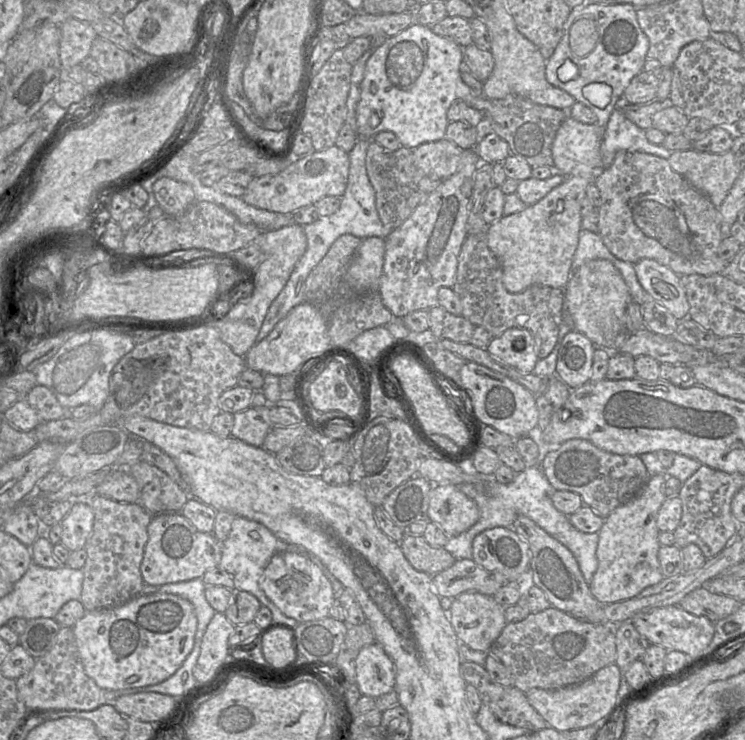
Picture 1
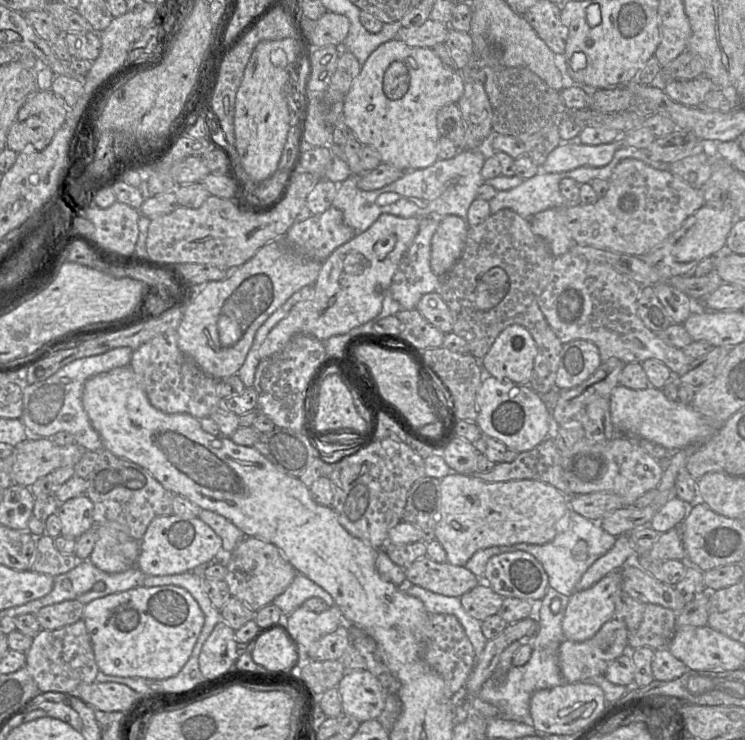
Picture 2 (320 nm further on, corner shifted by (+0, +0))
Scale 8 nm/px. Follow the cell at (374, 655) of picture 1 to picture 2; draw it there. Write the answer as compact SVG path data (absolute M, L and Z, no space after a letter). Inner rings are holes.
M367 669L346 672L337 689L343 714L359 722L377 719L385 707L383 688Z

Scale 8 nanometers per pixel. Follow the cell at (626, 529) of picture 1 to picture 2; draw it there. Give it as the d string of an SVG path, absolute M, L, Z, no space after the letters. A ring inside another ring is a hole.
M614 570L588 589L575 591L570 597L562 619L564 638L573 642L583 642L594 636L604 623L614 617L617 597L622 593L621 570Z

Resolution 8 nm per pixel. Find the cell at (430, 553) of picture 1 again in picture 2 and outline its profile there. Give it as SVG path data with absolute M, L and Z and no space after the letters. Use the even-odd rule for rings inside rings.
M428 556L403 568L407 585L420 586L448 597L460 598L482 581L464 566L455 566L447 561L438 563Z

